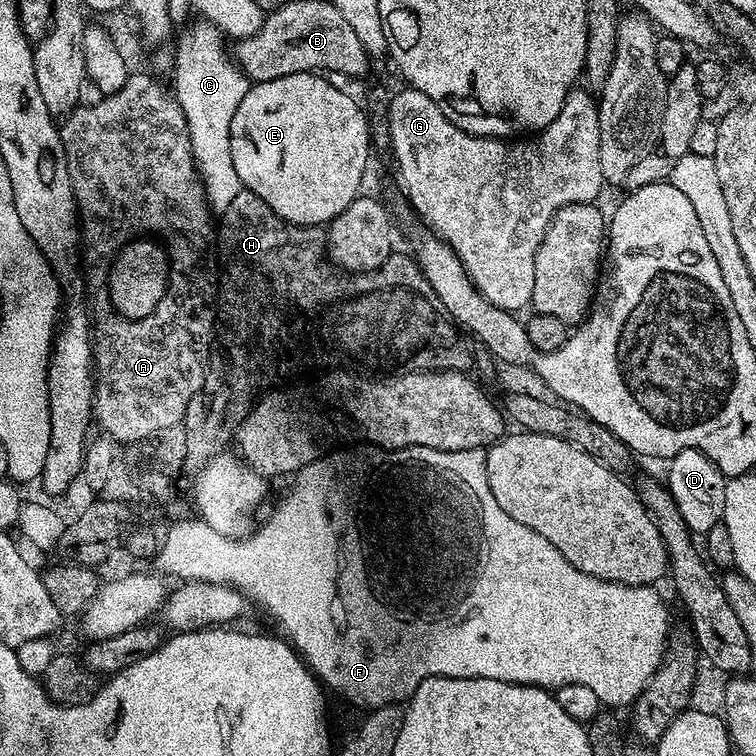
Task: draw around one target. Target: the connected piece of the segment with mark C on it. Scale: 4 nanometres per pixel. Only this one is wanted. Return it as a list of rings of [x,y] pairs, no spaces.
[[[208,22],[194,23],[179,42],[174,52],[175,76],[174,95],[186,118],[196,171],[204,184],[209,209],[219,214],[242,190],[238,170],[234,170],[234,157],[230,155],[230,122],[238,102],[246,98],[250,81],[229,53],[227,56],[221,34]]]

